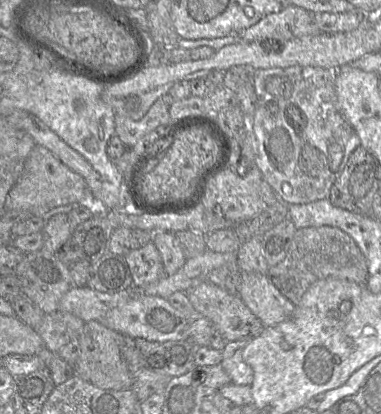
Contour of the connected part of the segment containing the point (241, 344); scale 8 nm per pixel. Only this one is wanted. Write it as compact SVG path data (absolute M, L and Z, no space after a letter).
M250 339L228 341L222 350L220 365L229 375L232 384L251 385L253 381L253 369L243 360L242 352Z

